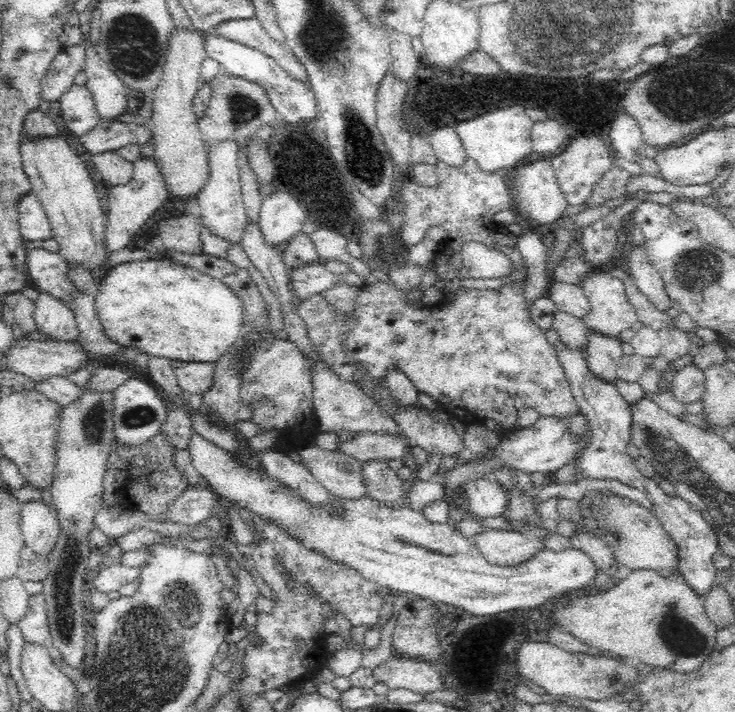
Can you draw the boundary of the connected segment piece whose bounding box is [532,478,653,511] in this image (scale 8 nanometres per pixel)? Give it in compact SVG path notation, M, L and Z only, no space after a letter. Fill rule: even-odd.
M582 478L574 484L552 483L542 486L537 493L532 495L532 502L538 505L553 497L568 498L580 502L588 492L609 491L616 496L621 496L636 502L640 506L653 511L653 505L641 490L622 484L620 480L604 480L599 478Z

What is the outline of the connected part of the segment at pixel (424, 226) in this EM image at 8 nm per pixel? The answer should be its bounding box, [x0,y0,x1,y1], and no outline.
[400,159,527,284]

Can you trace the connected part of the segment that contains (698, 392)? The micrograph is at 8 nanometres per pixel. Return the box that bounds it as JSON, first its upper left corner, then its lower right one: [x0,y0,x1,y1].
[672,364,704,405]

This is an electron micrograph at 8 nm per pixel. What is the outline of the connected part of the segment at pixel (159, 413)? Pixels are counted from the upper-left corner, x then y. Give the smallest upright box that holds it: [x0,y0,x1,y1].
[112,377,169,446]

